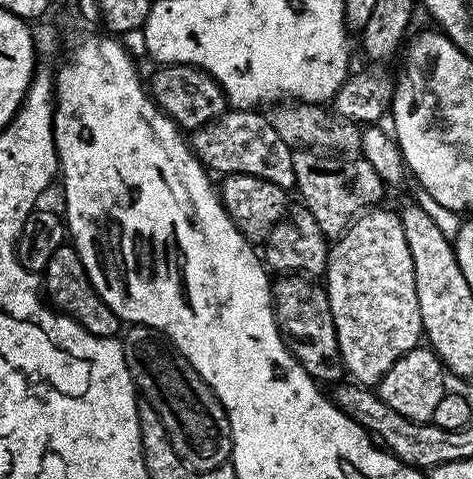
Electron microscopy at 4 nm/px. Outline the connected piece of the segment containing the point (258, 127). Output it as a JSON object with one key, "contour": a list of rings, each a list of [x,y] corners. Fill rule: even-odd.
{"contour":[[[227,110],[218,120],[212,120],[210,124],[205,124],[202,128],[192,129],[191,132],[191,147],[193,153],[197,155],[198,160],[205,165],[206,169],[212,170],[214,173],[221,172],[225,176],[231,174],[251,174],[255,178],[263,178],[267,182],[275,182],[275,186],[284,188],[286,190],[292,189],[295,185],[295,166],[293,165],[294,149],[287,146],[287,142],[283,142],[283,138],[279,138],[279,134],[275,134],[275,126],[271,126],[268,115],[262,114],[257,110]]]}

